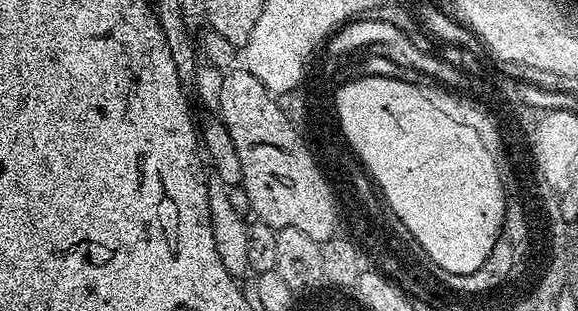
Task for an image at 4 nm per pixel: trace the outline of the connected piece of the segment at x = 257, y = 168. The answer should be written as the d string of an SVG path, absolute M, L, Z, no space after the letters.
M247 67L224 71L217 116L229 130L233 146L237 146L243 175L241 187L249 194L251 212L271 228L302 230L314 240L328 240L337 232L331 193L303 148L305 143L296 136L299 128L275 100L278 99Z

